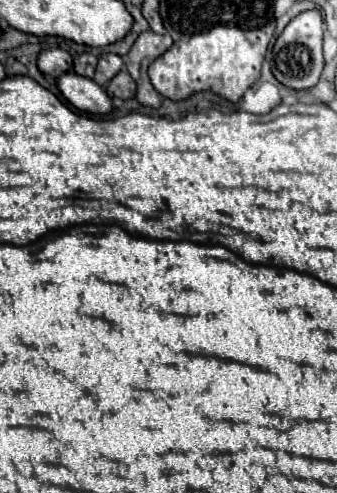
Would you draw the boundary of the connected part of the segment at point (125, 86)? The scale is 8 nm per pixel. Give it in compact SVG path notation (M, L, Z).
M125 69L119 71L119 73L111 79L111 83L109 83L109 87L107 87L107 93L109 93L109 97L133 99L133 97L135 97L135 81L133 81L133 77L131 77Z

